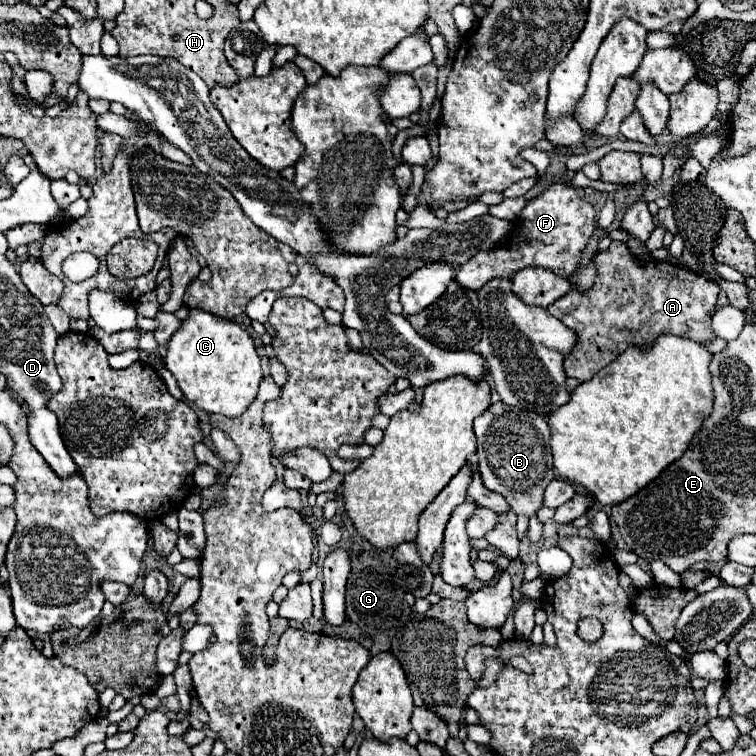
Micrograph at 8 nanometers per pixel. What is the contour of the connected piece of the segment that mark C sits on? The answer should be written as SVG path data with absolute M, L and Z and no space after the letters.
M190 311L182 327L168 341L166 367L178 381L184 397L206 413L236 417L258 393L262 381L260 357L250 333L232 319L218 319L208 311Z

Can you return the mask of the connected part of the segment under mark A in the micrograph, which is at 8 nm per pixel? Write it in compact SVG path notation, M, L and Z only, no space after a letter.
M612 241L608 251L594 255L592 263L596 267L594 285L586 291L572 287L570 293L548 307L550 315L578 335L574 349L564 359L568 377L588 381L626 347L648 345L662 333L672 333L698 343L714 339L710 317L714 313L716 297L722 291L718 283L708 281L690 269L682 269L680 273L678 267L662 261L648 261L642 265L624 241Z

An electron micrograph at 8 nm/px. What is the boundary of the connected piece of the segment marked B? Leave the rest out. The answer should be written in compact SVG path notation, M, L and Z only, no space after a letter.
M498 401L474 419L474 433L478 439L478 471L484 485L504 495L516 515L530 519L542 507L544 487L554 479L548 423L534 411Z

